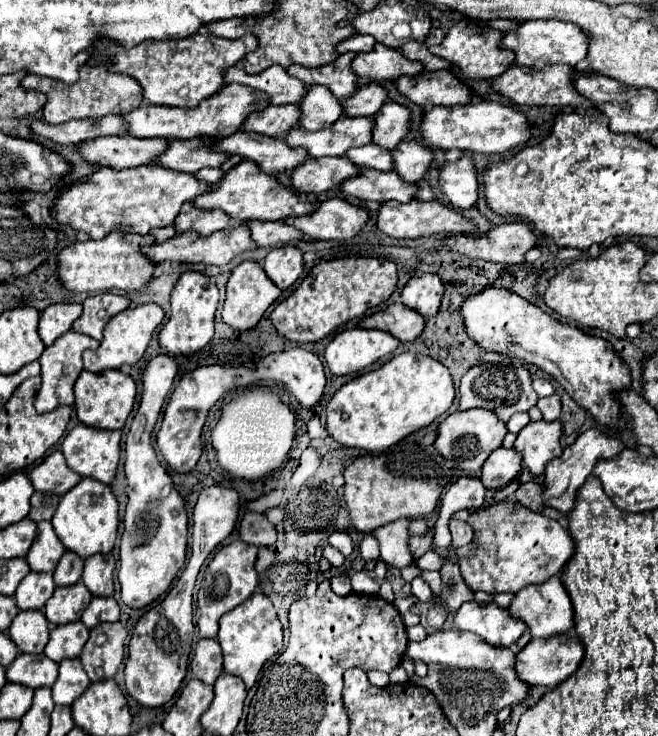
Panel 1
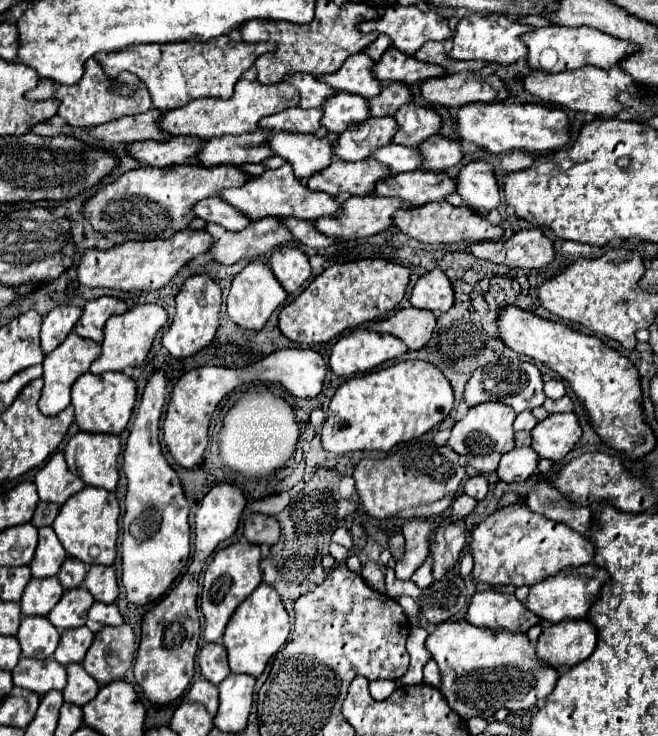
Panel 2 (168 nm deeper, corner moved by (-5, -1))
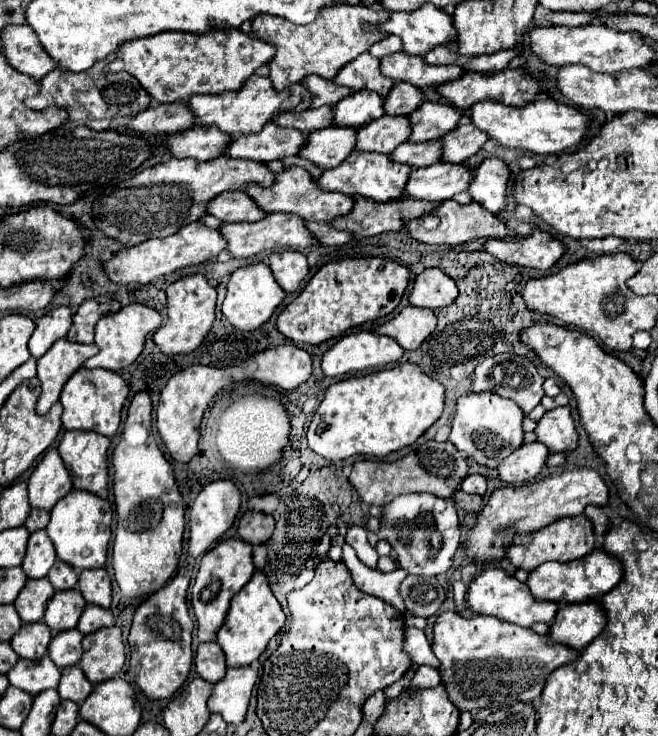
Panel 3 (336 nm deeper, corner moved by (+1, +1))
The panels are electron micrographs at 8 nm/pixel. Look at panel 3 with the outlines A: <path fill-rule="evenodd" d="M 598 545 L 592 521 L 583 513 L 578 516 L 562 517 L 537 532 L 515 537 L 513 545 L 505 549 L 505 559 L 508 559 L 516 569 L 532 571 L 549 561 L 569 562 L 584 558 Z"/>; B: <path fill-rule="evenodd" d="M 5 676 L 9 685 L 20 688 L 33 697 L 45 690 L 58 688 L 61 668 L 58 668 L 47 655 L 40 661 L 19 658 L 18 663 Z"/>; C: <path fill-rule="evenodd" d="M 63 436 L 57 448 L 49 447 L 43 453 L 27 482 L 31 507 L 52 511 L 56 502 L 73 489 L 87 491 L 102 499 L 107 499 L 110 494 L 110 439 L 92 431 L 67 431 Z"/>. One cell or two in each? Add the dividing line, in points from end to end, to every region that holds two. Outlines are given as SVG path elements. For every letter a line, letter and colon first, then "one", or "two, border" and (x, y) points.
A: one
B: one
C: two, border (57, 448), (66, 468), (73, 488)

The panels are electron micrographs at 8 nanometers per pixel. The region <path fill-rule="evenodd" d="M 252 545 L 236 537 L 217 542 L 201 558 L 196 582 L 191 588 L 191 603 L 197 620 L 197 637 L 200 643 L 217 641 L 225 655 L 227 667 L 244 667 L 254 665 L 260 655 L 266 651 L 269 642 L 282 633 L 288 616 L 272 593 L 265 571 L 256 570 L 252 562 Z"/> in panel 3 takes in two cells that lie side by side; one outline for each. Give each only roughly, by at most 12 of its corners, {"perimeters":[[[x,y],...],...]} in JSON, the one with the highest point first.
{"perimeters":[[[236,537],[201,558],[191,603],[200,643],[217,641],[232,598],[253,578]],[[267,574],[232,598],[217,633],[227,667],[256,664],[288,616]]]}

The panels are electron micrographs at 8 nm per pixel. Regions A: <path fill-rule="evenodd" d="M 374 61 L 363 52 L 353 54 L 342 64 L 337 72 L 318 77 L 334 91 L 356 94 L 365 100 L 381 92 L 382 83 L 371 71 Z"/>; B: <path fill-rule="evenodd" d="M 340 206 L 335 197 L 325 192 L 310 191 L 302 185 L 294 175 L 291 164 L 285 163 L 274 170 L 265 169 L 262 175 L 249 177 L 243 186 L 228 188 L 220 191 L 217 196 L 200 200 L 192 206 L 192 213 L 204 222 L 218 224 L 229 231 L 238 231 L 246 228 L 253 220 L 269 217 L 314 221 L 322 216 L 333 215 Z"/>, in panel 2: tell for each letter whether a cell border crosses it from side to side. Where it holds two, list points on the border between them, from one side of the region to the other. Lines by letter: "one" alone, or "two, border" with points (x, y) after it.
A: one
B: two, border (217, 194), (233, 207), (250, 221)

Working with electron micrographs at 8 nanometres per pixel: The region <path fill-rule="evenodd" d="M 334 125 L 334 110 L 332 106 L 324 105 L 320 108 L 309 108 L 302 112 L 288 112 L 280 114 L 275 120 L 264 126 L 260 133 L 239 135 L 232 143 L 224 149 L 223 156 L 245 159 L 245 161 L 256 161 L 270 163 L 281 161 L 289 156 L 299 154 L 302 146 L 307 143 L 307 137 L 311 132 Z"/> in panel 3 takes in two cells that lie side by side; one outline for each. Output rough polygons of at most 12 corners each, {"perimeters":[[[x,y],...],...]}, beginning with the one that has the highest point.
{"perimeters":[[[332,106],[280,114],[279,126],[311,132],[334,125]],[[271,121],[239,135],[223,156],[270,163],[299,154],[300,130]]]}

